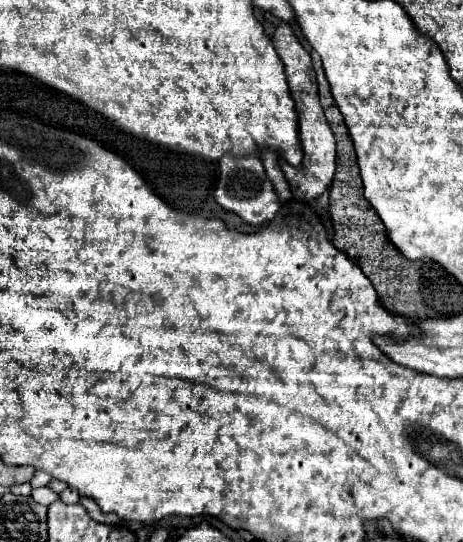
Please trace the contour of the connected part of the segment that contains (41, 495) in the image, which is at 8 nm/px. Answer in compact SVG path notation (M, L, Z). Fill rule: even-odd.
M38 487L38 489L34 489L34 491L32 491L32 497L34 497L38 503L46 505L46 507L48 507L50 503L54 503L54 501L60 499L60 495L54 493L50 487Z

